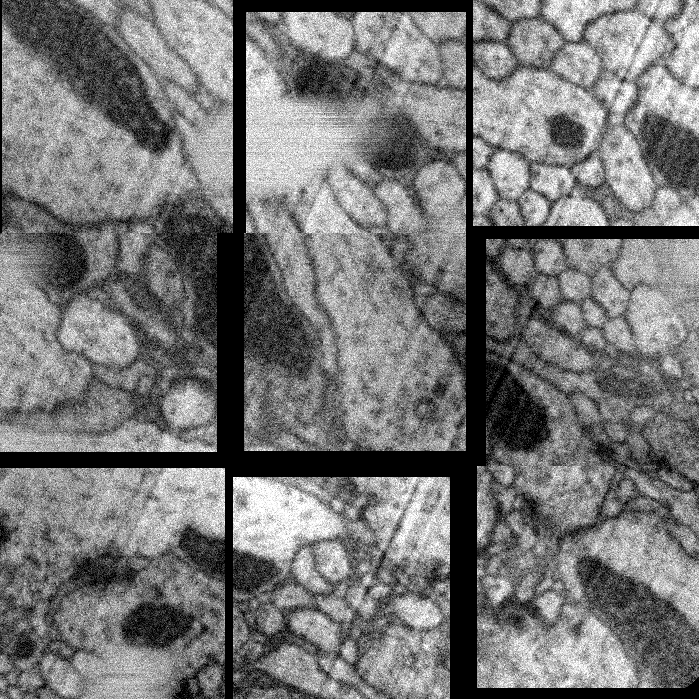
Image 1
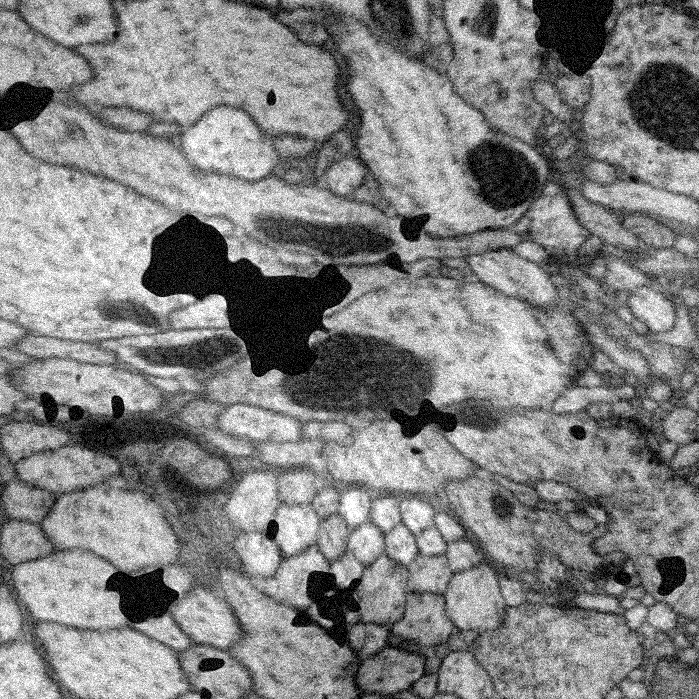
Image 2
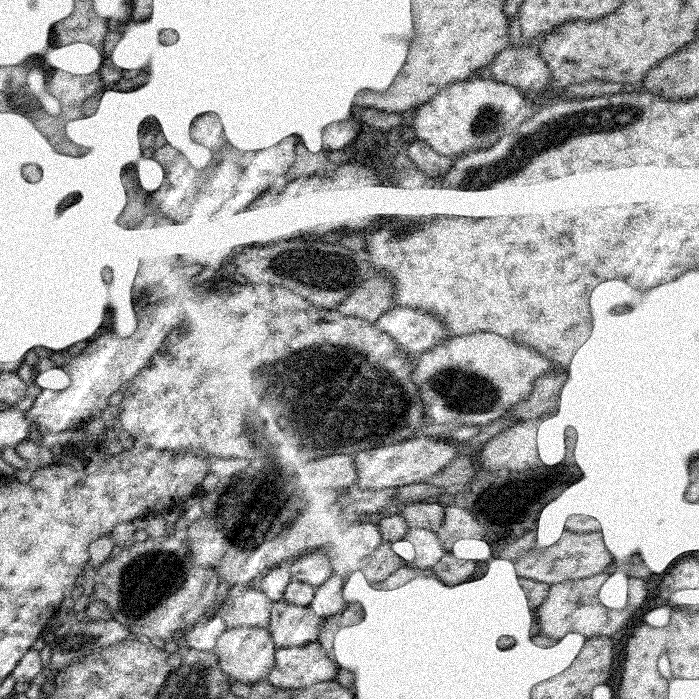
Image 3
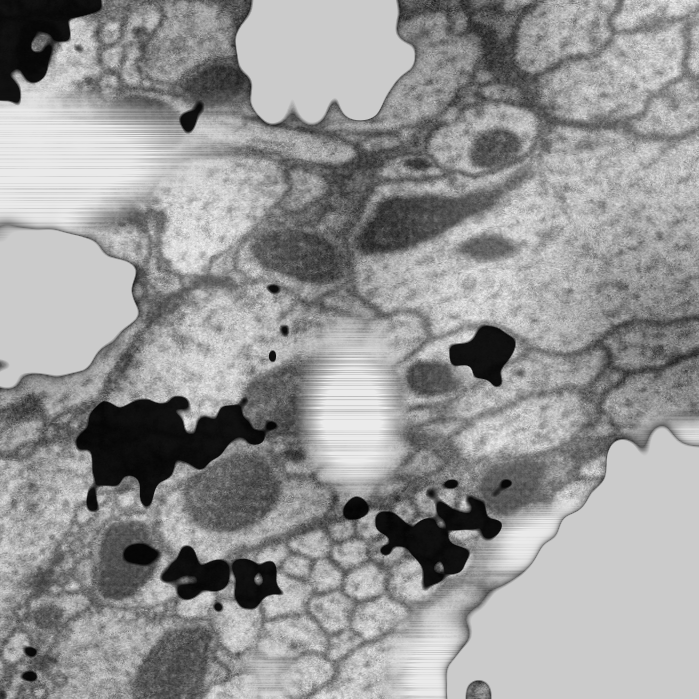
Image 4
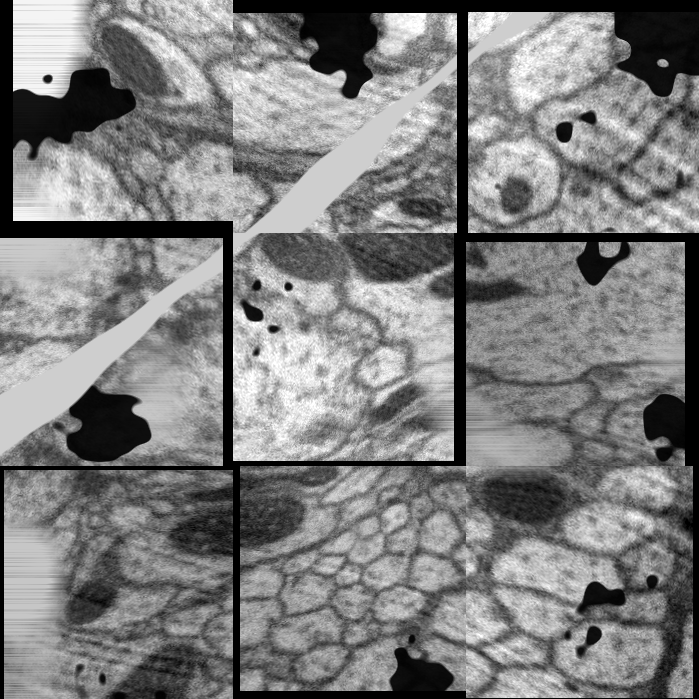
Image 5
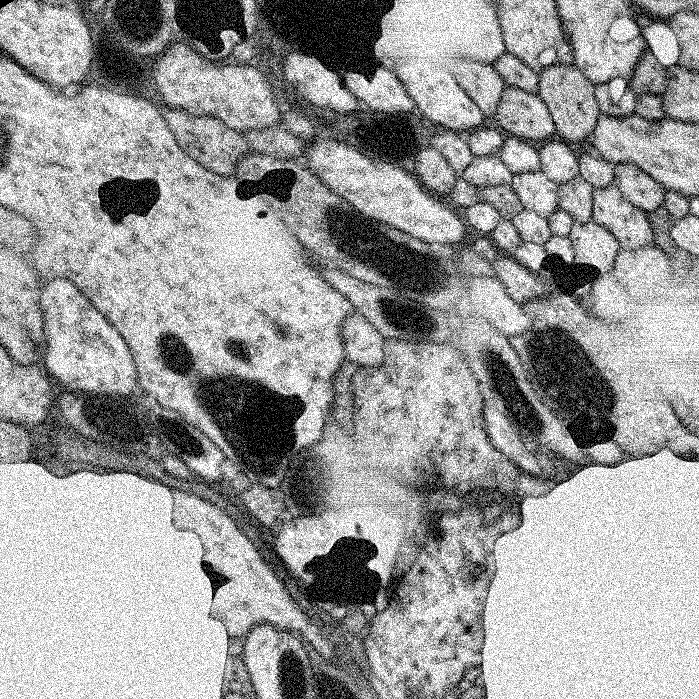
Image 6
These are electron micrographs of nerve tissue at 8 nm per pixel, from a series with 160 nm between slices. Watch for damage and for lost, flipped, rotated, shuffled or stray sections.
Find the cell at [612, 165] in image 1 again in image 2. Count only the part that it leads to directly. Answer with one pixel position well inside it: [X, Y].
[388, 671]

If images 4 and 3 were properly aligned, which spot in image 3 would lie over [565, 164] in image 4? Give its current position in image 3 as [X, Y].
[558, 139]

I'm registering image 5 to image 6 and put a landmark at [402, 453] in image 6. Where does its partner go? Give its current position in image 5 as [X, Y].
[248, 358]

